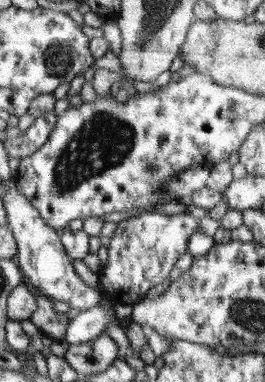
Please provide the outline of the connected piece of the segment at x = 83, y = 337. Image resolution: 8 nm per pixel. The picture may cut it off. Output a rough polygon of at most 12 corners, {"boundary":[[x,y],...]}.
{"boundary":[[95,306],[70,321],[66,340],[72,346],[104,334],[117,319],[113,308]]}

